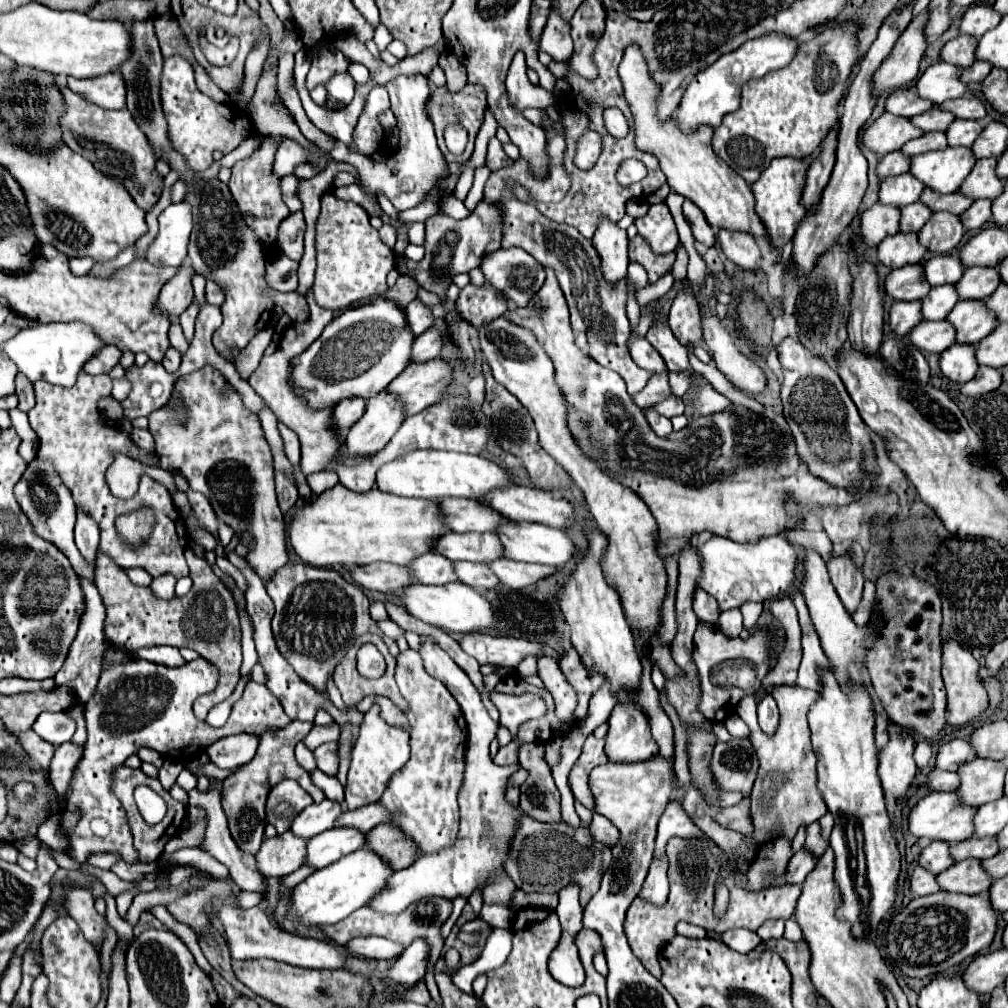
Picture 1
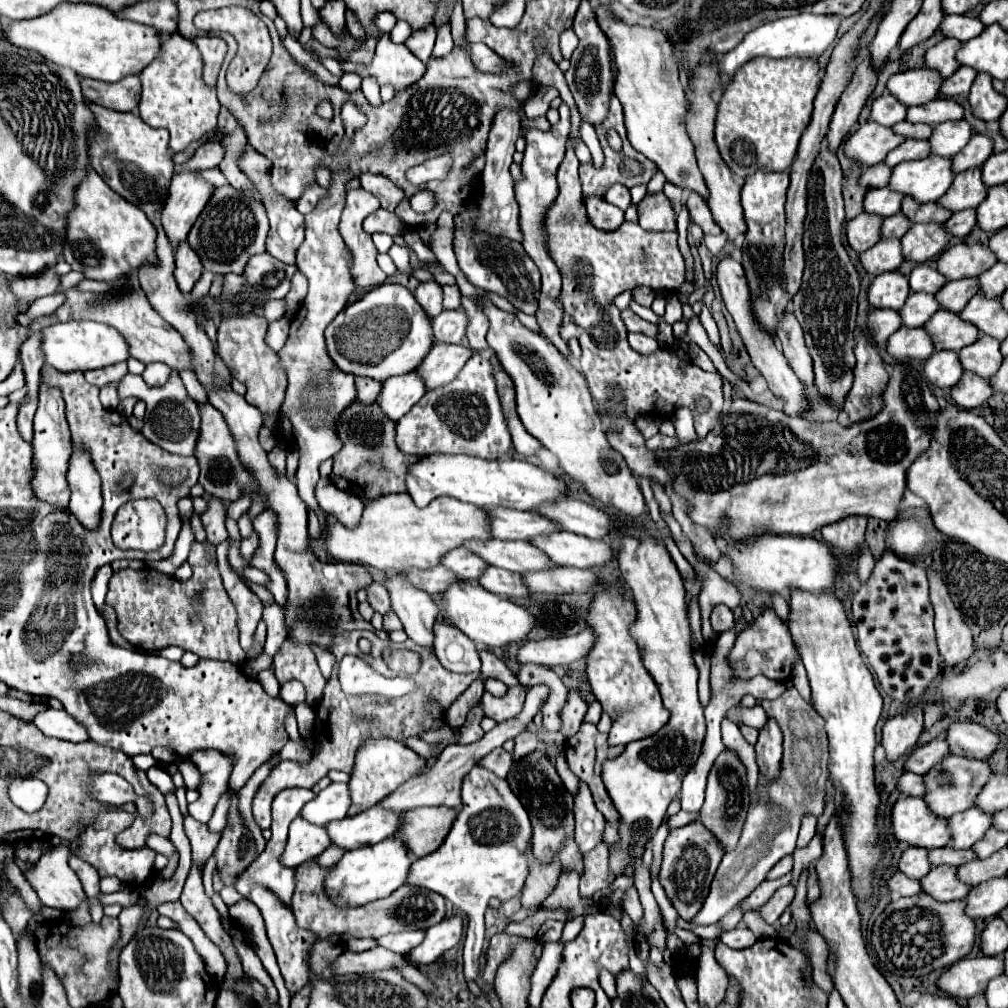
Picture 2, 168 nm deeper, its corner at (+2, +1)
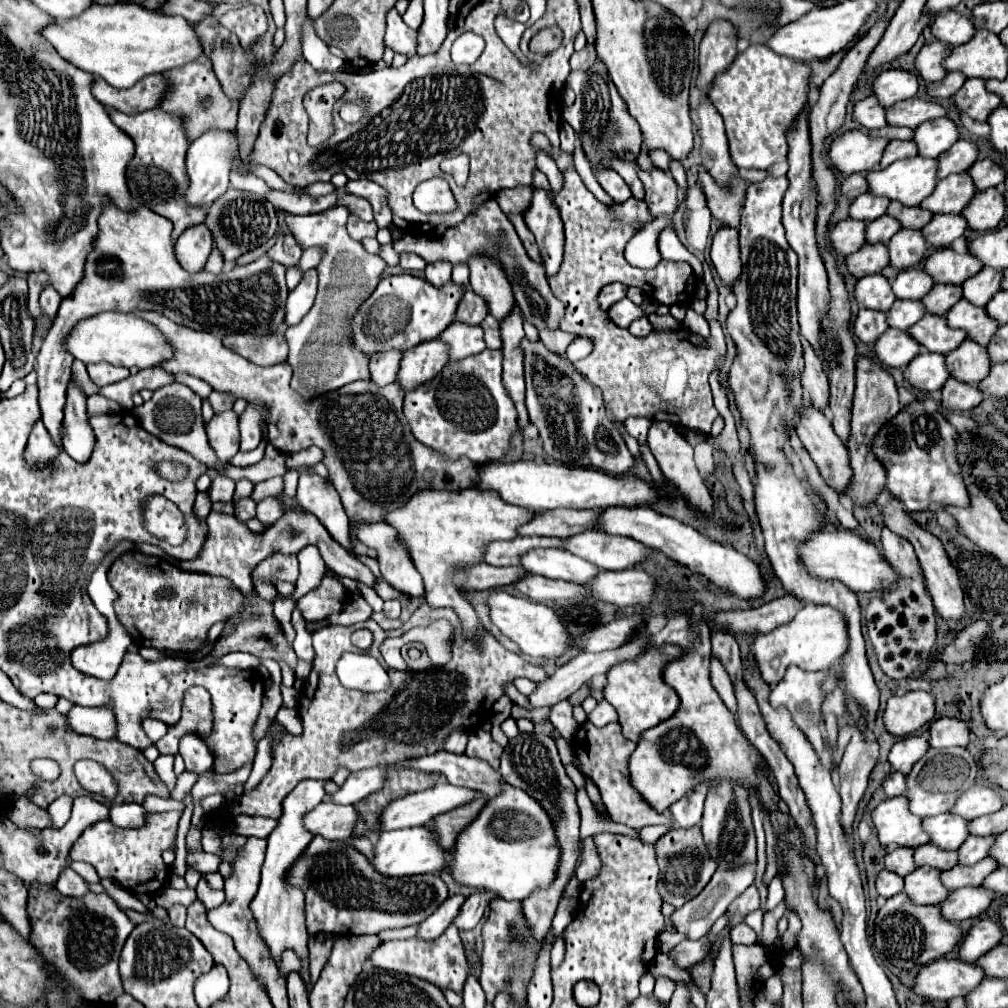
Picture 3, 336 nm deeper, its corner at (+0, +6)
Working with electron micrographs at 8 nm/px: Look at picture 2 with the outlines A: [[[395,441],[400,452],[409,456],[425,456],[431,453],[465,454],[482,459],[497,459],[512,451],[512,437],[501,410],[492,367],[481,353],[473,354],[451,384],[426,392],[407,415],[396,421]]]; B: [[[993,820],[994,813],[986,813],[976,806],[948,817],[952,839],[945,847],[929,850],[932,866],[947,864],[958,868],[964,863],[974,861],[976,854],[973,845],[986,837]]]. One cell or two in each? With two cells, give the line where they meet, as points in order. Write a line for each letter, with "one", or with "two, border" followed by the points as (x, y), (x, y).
A: one
B: two, border (948, 844), (955, 848), (972, 848)

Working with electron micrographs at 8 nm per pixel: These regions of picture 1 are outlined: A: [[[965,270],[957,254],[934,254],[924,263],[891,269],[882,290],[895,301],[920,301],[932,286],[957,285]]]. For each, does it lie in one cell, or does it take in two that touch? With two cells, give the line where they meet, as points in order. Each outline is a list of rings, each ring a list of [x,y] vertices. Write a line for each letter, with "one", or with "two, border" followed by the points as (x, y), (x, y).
A: two, border (922, 263), (922, 275), (931, 286)

